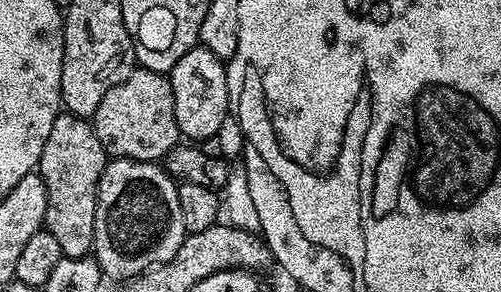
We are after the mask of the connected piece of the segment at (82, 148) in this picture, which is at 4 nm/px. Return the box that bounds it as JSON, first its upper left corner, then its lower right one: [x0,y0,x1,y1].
[39,114,106,258]

